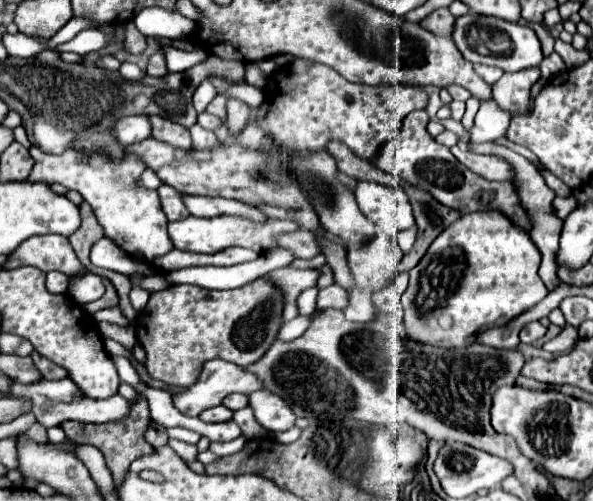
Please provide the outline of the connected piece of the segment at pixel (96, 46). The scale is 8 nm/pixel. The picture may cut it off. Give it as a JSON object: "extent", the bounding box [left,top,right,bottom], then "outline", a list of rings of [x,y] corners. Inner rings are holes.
{"extent":[55,28,108,56],"outline":[[[90,28],[90,30],[82,30],[76,38],[72,38],[70,42],[64,42],[57,46],[55,51],[62,52],[76,52],[80,56],[90,54],[94,50],[100,50],[108,44],[108,36],[102,34],[98,28]]]}

